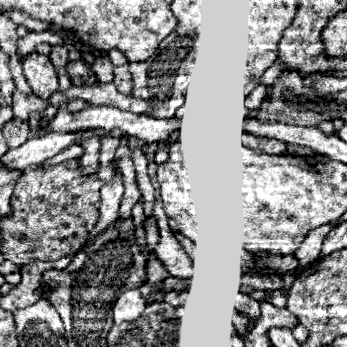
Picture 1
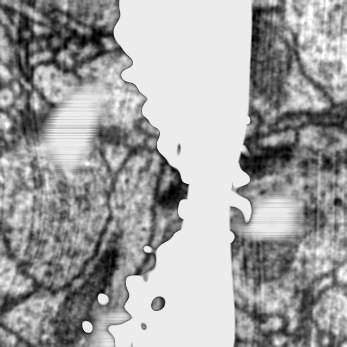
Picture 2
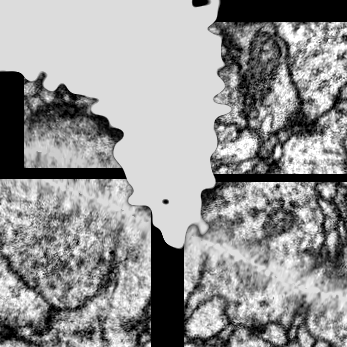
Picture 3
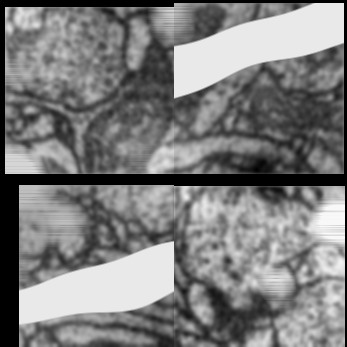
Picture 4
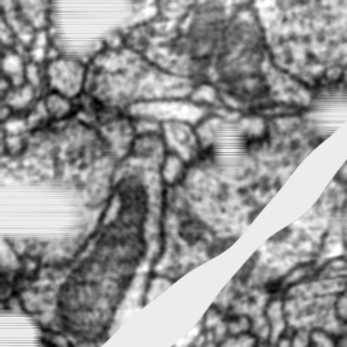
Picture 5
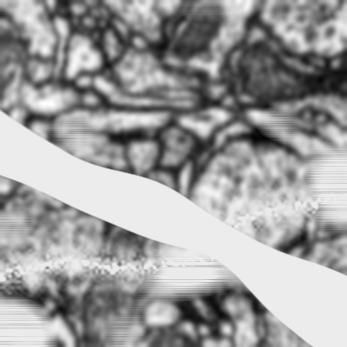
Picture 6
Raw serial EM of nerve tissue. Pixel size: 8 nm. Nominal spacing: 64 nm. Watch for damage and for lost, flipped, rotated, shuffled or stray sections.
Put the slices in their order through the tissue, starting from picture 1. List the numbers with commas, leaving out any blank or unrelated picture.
1, 4, 6, 5, 2, 3

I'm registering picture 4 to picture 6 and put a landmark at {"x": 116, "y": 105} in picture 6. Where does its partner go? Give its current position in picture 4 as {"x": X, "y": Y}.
{"x": 137, "y": 322}

